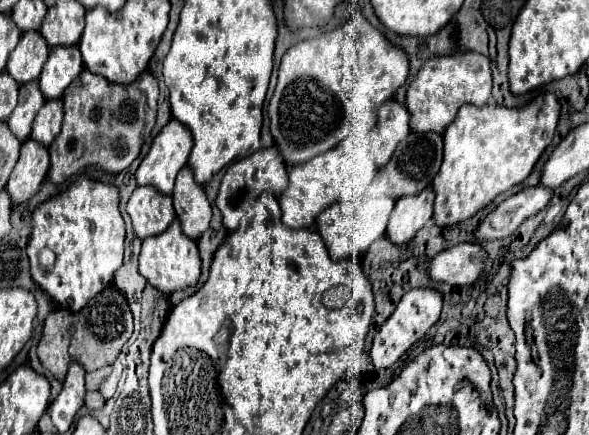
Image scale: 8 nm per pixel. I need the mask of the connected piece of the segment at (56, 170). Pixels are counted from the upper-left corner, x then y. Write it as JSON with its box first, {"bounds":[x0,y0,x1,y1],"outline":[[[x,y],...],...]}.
{"bounds":[48,69,158,183],"outline":[[[84,69],[78,79],[66,87],[62,95],[64,123],[60,135],[48,147],[50,151],[50,179],[62,183],[80,173],[86,165],[98,165],[104,171],[118,173],[126,169],[140,153],[144,137],[156,123],[158,81],[148,71],[140,73],[130,85],[110,83],[100,75]]]}

